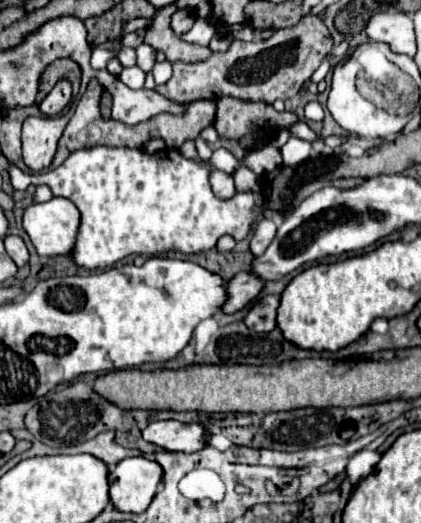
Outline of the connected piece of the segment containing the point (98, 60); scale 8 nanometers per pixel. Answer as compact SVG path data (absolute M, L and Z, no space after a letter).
M95 47L92 51L90 64L92 68L97 70L106 69L109 61L114 57L117 57L117 54L114 50L109 51L100 47Z

